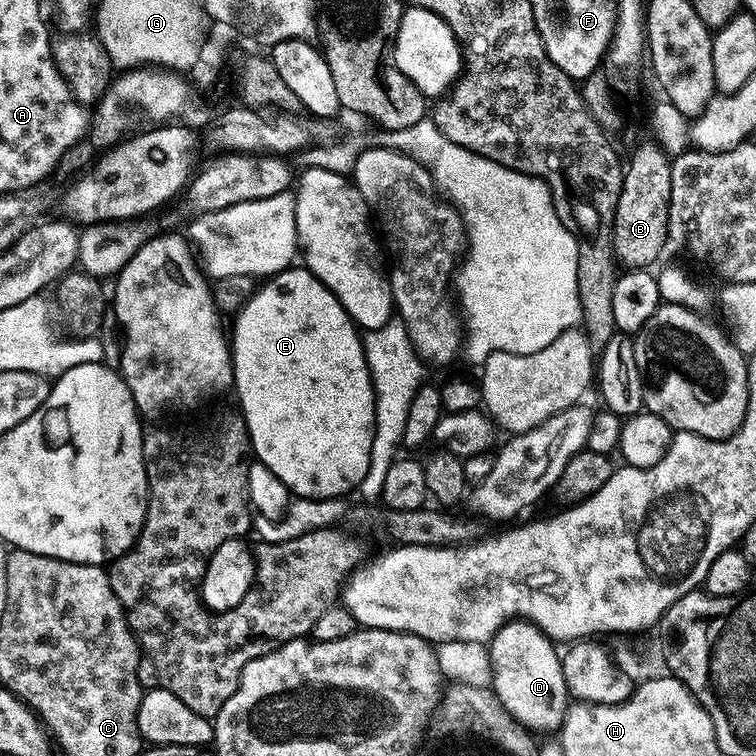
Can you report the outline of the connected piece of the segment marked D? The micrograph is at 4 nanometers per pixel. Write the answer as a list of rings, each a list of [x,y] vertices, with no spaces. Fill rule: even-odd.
[[[523,618],[504,624],[487,645],[492,664],[491,689],[506,710],[531,730],[559,729],[568,712],[570,693],[562,674],[561,653],[545,632]]]

